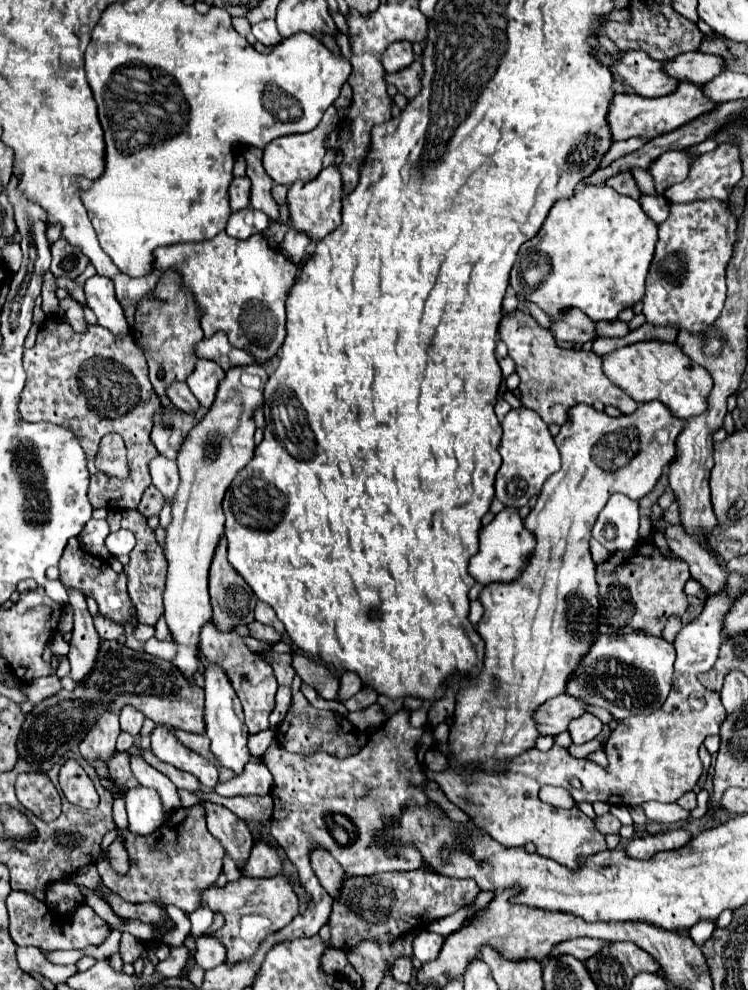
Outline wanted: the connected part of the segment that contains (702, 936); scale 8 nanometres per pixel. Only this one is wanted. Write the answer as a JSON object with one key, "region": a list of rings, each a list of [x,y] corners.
{"region":[[[699,922],[697,926],[693,926],[693,928],[689,930],[689,936],[693,938],[693,942],[695,942],[697,946],[701,946],[701,944],[711,936],[713,930],[715,930],[715,922]]]}

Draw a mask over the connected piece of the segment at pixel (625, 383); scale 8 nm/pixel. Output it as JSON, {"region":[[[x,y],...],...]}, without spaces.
{"region":[[[659,340],[637,342],[619,348],[611,354],[605,354],[603,372],[611,382],[615,382],[621,390],[625,390],[635,402],[661,400],[677,418],[685,422],[691,416],[703,414],[707,410],[707,396],[713,388],[713,378],[709,370],[693,362],[675,344],[659,342]]]}

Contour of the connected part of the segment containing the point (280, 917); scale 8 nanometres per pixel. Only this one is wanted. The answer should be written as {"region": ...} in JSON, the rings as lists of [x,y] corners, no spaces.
{"region":[[[281,874],[273,878],[247,878],[241,876],[237,882],[229,882],[227,886],[211,886],[201,892],[199,906],[213,910],[213,914],[221,914],[225,920],[225,934],[215,932],[211,938],[217,938],[227,948],[227,966],[235,966],[235,962],[249,960],[257,952],[257,946],[269,936],[287,926],[293,916],[299,912],[299,900],[289,884],[289,880]]]}

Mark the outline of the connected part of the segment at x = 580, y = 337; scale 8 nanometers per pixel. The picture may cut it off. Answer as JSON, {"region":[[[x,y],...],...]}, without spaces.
{"region":[[[569,310],[569,314],[561,314],[557,322],[551,322],[551,334],[557,342],[583,344],[595,340],[595,324],[581,310]]]}

